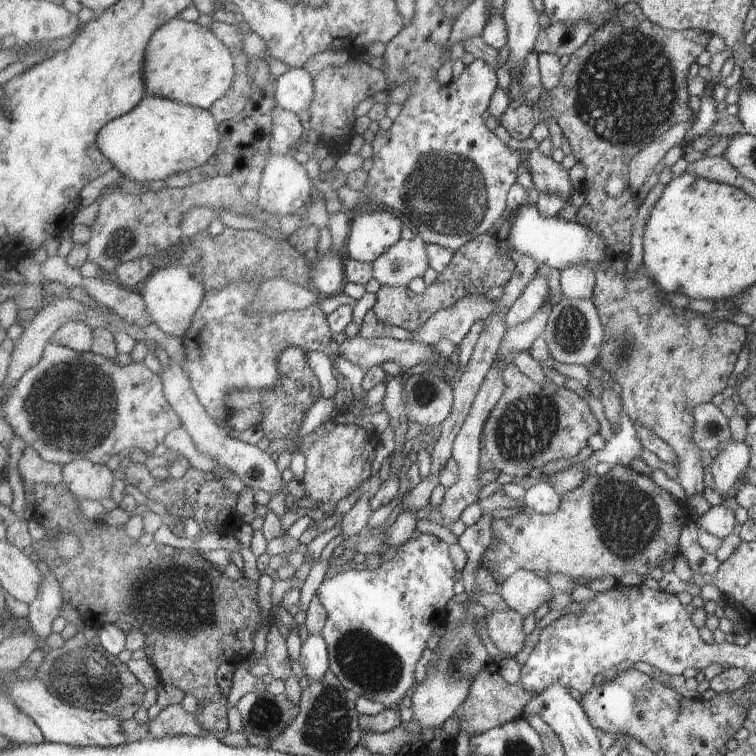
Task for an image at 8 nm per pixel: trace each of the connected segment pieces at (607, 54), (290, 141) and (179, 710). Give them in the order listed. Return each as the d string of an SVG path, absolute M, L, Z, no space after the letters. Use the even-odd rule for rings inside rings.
M636 2L626 3L620 6L610 22L595 30L584 46L569 55L569 62L564 66L560 84L556 88L546 90L541 84L537 52L530 52L526 56L520 80L511 72L512 80L507 90L510 104L504 116L498 118L500 126L504 126L512 138L520 141L530 136L536 124L547 125L548 120L554 118L565 140L572 147L576 164L580 162L586 168L585 184L580 189L586 195L585 204L575 221L600 232L613 254L626 255L631 251L635 221L640 218L640 207L636 202L637 191L632 191L631 196L609 196L608 180L617 175L627 178L628 164L631 164L644 146L654 142L676 124L690 122L696 116L695 111L690 108L692 95L688 84L692 80L692 68L696 68L696 64L700 64L700 56L704 56L704 52L712 48L712 44L708 44L710 38L711 34L696 29L673 31L662 28L648 20Z
M277 105L272 110L272 122L271 154L292 154L292 148L303 132L298 115Z
M180 704L163 708L148 724L150 738L165 736L207 737L210 733L196 720L195 713L188 713Z

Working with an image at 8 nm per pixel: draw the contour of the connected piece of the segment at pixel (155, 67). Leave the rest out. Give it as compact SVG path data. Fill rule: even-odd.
M176 17L151 37L144 54L146 95L167 98L198 108L210 108L230 90L236 77L235 60L223 41L196 21Z

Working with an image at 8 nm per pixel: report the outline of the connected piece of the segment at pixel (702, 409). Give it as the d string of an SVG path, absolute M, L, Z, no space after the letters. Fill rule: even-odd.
M706 402L694 406L694 432L692 440L700 450L714 450L720 442L731 438L729 418L722 414L719 406L713 402Z

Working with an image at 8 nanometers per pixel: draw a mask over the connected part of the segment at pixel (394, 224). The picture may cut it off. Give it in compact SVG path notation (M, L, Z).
M368 208L351 218L345 257L373 263L400 240L404 224L390 212L376 212Z

